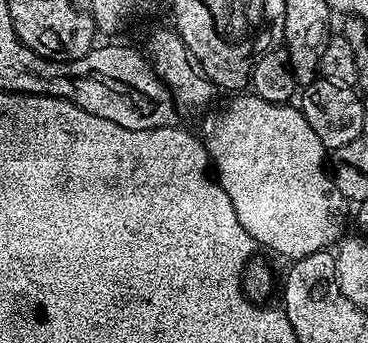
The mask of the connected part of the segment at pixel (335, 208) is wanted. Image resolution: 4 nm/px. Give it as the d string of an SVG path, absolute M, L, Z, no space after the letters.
M252 91L230 97L233 98L222 109L212 110L214 113L202 123L199 136L209 153L218 183L227 191L227 199L231 199L239 223L243 223L243 231L247 231L260 248L262 245L288 259L324 253L336 246L343 237L341 228L345 225L347 202L332 183L327 172L327 150L319 135L311 131L311 123L307 123L300 108L289 103L276 105Z

